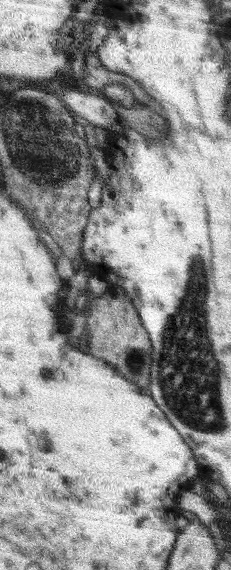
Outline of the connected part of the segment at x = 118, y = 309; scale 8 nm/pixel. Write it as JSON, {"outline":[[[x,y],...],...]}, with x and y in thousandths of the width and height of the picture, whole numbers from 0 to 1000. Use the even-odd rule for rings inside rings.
{"outline":[[[468,502],[437,521],[390,525],[372,546],[381,549],[372,582],[394,589],[377,618],[403,621],[411,628],[446,628],[481,635],[481,642],[506,642],[506,649],[524,649],[524,656],[541,656],[558,670],[628,681],[645,674],[658,607],[641,582],[610,568],[593,542],[571,535],[571,525],[515,504]]]}

